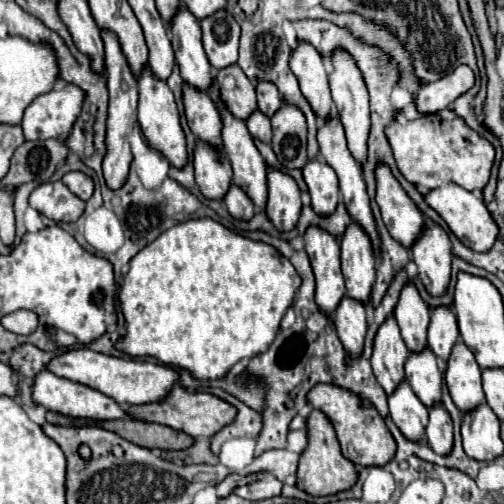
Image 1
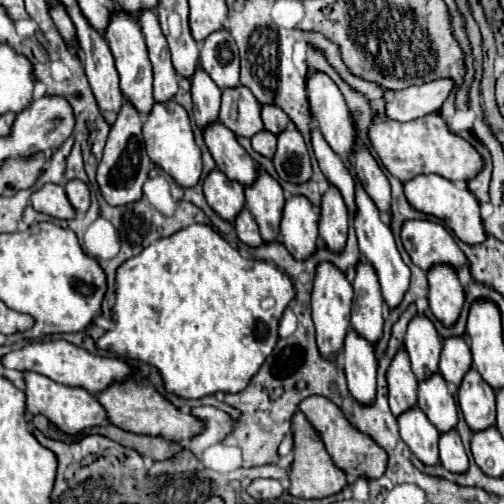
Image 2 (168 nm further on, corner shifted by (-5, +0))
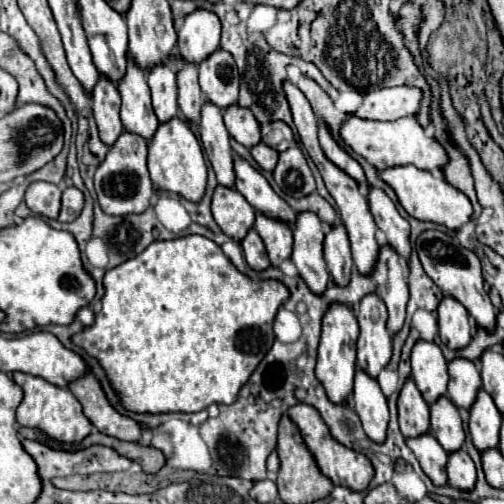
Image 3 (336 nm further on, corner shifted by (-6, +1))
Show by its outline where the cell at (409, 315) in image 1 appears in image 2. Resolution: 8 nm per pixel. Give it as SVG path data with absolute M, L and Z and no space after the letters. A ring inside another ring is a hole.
M415 316L409 322L405 350L409 354L411 368L417 380L427 380L435 372L439 372L441 338L437 336L435 326L425 316Z

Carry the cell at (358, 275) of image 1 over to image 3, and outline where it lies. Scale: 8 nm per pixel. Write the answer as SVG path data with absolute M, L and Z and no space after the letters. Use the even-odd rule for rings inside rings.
M368 293L362 297L360 301L360 309L356 311L356 319L358 319L358 325L360 325L360 337L356 341L356 347L358 347L358 365L372 377L378 375L378 371L382 367L388 365L390 357L392 357L392 335L386 327L386 305L384 301L376 295L376 293Z

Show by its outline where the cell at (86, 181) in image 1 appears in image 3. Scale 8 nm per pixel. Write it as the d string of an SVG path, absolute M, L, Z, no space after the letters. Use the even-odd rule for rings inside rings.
M66 187L62 193L62 209L58 221L74 221L84 207L84 193L76 187Z

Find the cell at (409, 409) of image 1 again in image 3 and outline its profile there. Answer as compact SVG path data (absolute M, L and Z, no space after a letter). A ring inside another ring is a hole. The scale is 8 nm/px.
M432 433L406 439L406 445L416 455L422 471L432 479L434 485L446 485L446 451L434 439Z

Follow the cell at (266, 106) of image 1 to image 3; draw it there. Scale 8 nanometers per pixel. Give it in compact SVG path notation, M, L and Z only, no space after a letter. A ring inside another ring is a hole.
M270 121L262 125L262 141L276 151L286 151L286 147L294 145L294 135L284 121Z

